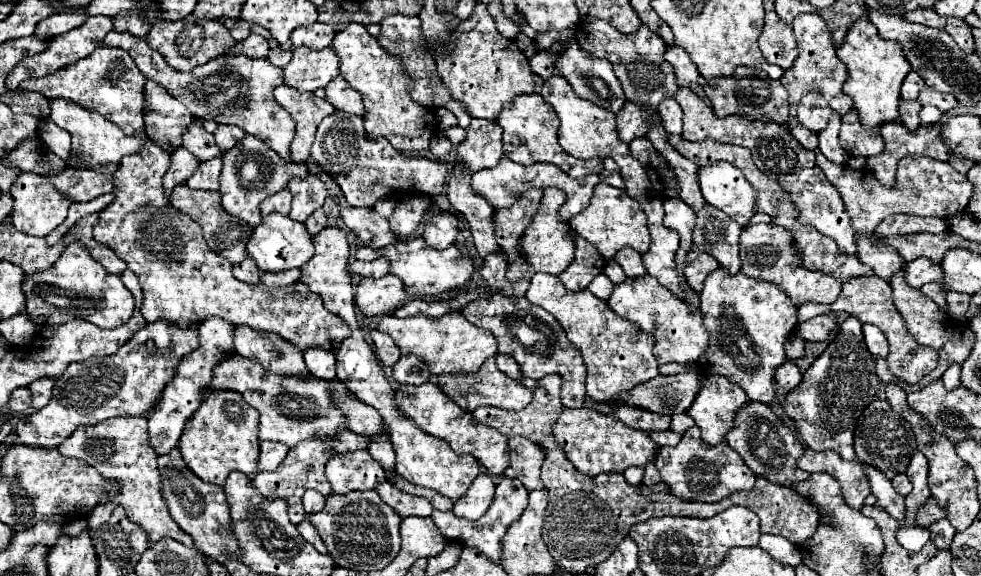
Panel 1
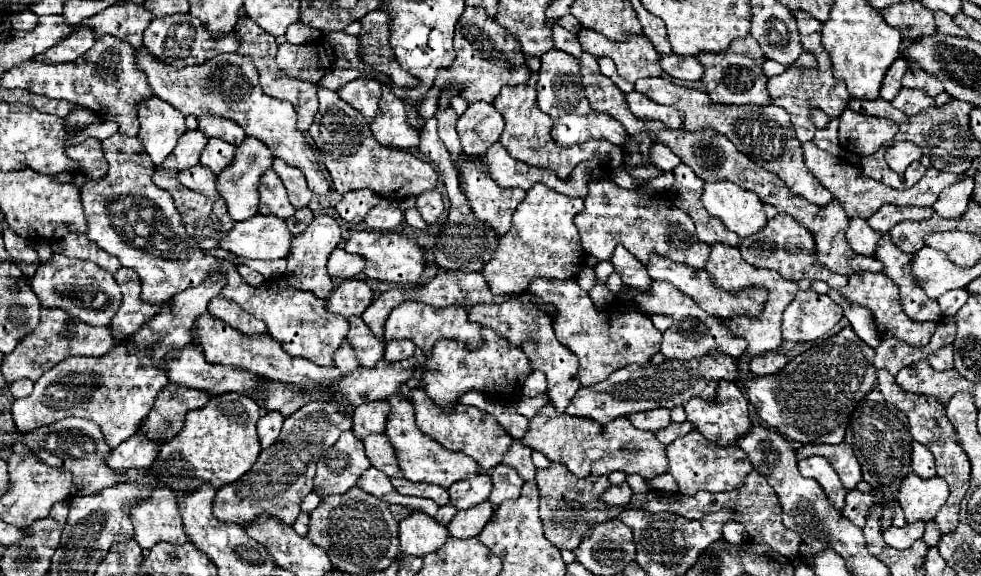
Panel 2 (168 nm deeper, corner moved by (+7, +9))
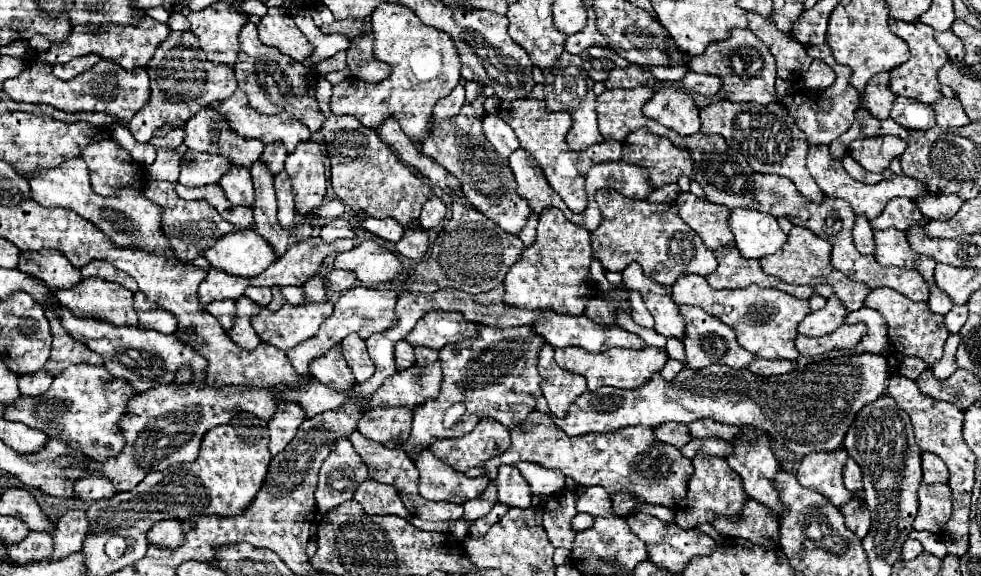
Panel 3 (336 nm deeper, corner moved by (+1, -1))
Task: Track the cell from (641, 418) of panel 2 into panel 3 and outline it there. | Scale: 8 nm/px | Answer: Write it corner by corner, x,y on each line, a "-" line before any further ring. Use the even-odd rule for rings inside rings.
664,423
660,427
654,429
654,435
662,441
662,443
668,443
668,445
674,445
676,449
682,449
686,443
692,441
692,435
690,435
690,429
682,423

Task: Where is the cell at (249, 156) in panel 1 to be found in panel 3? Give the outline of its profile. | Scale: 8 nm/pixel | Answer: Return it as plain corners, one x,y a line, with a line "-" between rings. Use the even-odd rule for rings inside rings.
274,143
274,145
266,145
264,147
264,153
262,153
262,159
264,163
268,165
268,169
276,175
284,169
284,161
288,157
288,151
284,149
284,145
280,143

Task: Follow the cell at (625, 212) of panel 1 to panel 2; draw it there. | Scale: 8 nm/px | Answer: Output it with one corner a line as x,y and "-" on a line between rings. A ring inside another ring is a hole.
600,179
588,183
588,195
584,199
584,211
574,217
578,227
582,247
588,255
594,255
598,261
610,259
616,245
624,245
630,253
638,257
644,265
648,263
650,253
658,253
676,263
686,263
694,269
704,269
710,245
700,243
694,231
692,219
664,195
642,195
638,191
628,191
618,187
612,179
-
662,199
662,203
658,203
-
658,215
666,215
658,219

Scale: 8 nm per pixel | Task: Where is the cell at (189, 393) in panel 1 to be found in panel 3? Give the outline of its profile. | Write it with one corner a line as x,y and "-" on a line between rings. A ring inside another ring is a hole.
88,477
84,481
78,481
74,487
74,499
78,501
98,501
98,499
110,499
112,485
104,481
104,477

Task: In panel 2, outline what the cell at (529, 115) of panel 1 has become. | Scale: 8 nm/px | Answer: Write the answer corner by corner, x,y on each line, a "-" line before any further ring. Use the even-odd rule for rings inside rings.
506,85
506,87
502,87
500,95
494,101
494,107
504,117
504,123
506,123
506,127
500,135
500,143
518,161
524,161
524,163
530,163
530,165
536,165
536,167
548,167
560,179
566,179
570,175
570,171
580,161
602,161
610,169
622,167
622,163
624,163
622,149
614,147
612,143
606,143
604,139
598,141
598,143
580,143
580,145
572,145
572,147
558,147
554,143
554,139
550,137
552,119
544,111
538,109
536,91
528,85
516,85
516,87

